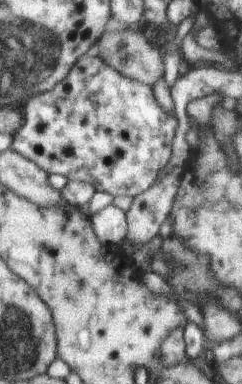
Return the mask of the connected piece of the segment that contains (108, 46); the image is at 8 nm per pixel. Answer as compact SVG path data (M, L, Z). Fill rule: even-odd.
M132 28L102 33L98 47L98 57L118 74L150 87L160 80L162 61L158 49Z

